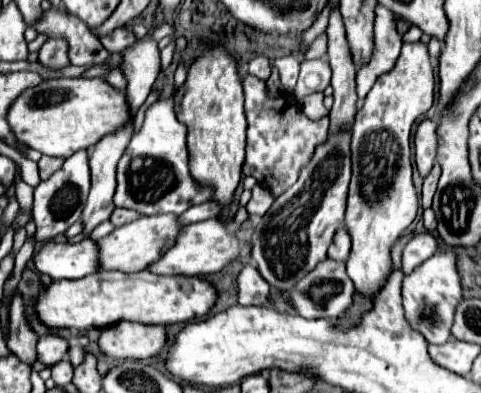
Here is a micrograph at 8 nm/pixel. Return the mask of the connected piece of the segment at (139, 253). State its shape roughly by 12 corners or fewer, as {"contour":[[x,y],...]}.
{"contour":[[142,216],[98,240],[102,268],[146,270],[184,224]]}

